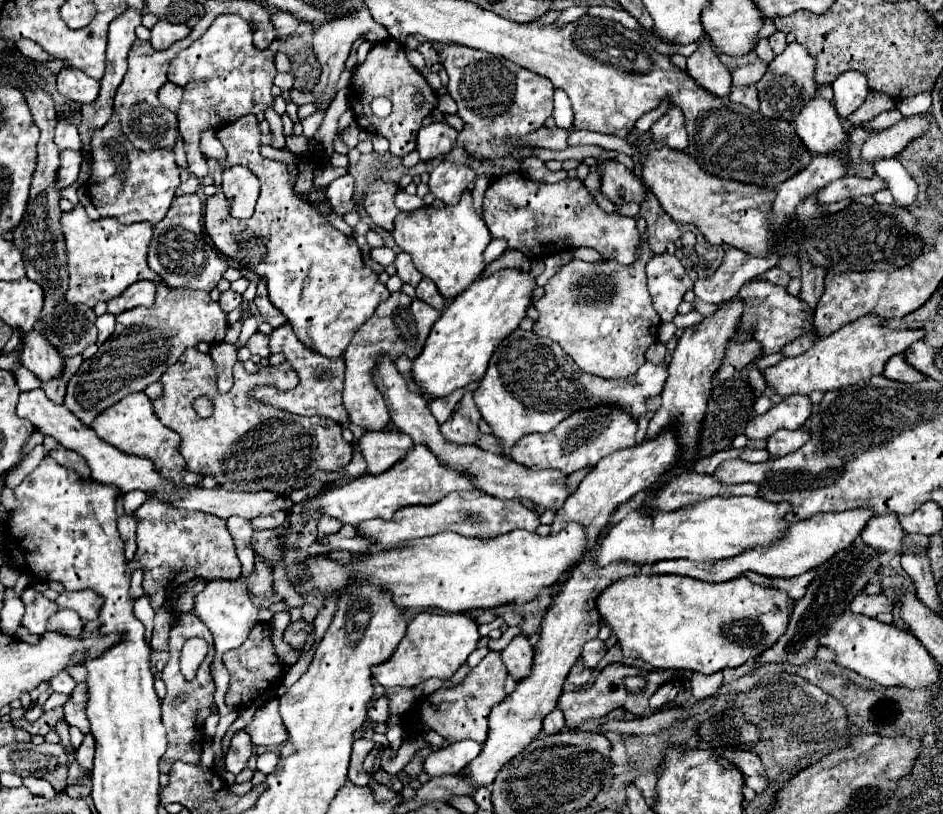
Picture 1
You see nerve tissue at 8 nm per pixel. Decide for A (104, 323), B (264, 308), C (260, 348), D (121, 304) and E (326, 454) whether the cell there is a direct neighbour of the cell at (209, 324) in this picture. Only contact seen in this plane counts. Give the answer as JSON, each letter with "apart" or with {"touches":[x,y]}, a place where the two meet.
{"A":{"touches":[113,330]},"B":"apart","C":"apart","D":{"touches":[142,306]},"E":{"touches":[175,362]}}

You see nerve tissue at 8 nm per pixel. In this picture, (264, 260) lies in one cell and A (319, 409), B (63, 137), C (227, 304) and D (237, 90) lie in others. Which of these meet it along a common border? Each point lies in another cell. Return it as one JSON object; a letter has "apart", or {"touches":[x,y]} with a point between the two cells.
{"A":{"touches":[309,347]},"B":"apart","C":"apart","D":{"touches":[236,119]}}

